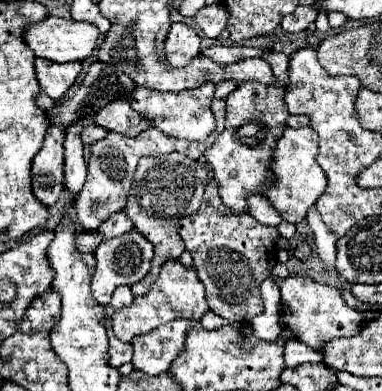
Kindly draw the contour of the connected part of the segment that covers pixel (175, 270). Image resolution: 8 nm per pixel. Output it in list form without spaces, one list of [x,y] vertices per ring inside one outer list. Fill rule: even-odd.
[[[169,259],[159,273],[157,283],[153,283],[147,291],[147,295],[135,297],[133,305],[127,309],[119,309],[113,313],[113,333],[117,339],[129,343],[135,335],[149,333],[155,327],[183,317],[183,319],[201,319],[209,311],[205,301],[205,289],[203,283],[199,283],[195,267],[185,267],[179,259]]]

